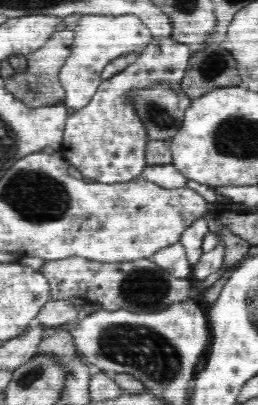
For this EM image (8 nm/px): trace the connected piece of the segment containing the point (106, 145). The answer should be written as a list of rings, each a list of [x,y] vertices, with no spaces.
[[[154,38],[134,64],[127,66],[113,78],[102,80],[91,102],[67,117],[59,152],[84,177],[93,181],[113,184],[141,177],[143,169],[148,165],[145,148],[149,136],[132,100],[128,98],[128,92],[135,87],[150,87],[155,83],[180,83],[192,54],[193,50],[187,44]]]

